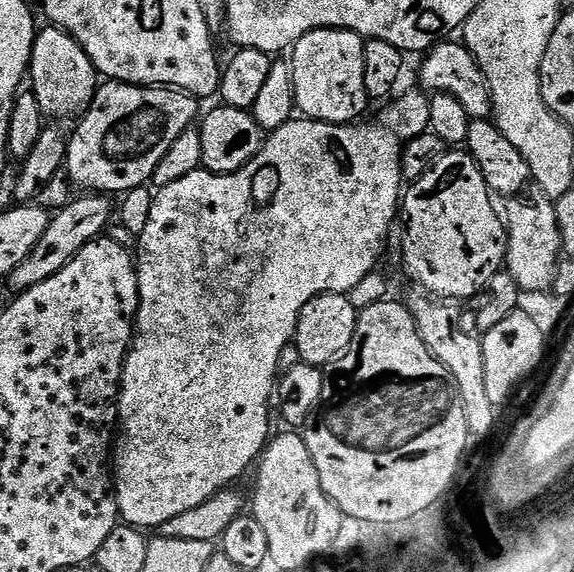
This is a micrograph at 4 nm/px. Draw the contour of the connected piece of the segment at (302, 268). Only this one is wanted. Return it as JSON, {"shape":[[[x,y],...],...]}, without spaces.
{"shape":[[[416,90],[409,91],[406,95],[398,94],[388,104],[390,107],[374,123],[361,121],[356,125],[338,125],[294,117],[271,132],[262,142],[261,152],[243,169],[230,175],[216,175],[198,169],[195,173],[183,177],[183,181],[175,181],[175,185],[162,187],[154,194],[151,217],[147,217],[147,229],[143,229],[135,248],[141,304],[137,307],[129,355],[125,358],[125,368],[121,370],[121,389],[117,401],[119,434],[115,439],[115,490],[117,510],[128,526],[159,529],[163,521],[171,521],[171,517],[179,517],[203,505],[203,501],[207,501],[215,493],[236,484],[233,482],[249,466],[250,470],[258,462],[261,452],[271,438],[269,411],[271,415],[270,403],[279,378],[279,353],[285,345],[294,342],[297,318],[303,305],[320,295],[346,294],[355,289],[355,285],[359,285],[363,277],[378,270],[377,262],[381,259],[385,238],[388,237],[393,222],[396,219],[398,222],[399,219],[399,204],[403,199],[401,155],[405,151],[405,144],[429,131],[430,96],[424,90]]]}

